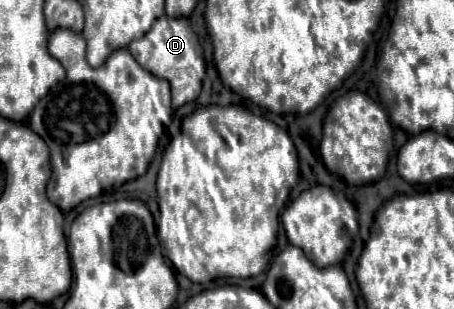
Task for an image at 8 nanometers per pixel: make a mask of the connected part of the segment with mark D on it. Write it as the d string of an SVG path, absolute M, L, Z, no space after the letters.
M159 17L147 35L129 43L129 51L135 57L135 61L143 65L143 69L147 69L159 79L169 81L173 95L173 109L179 109L181 105L197 99L205 77L205 61L202 48L188 18Z

